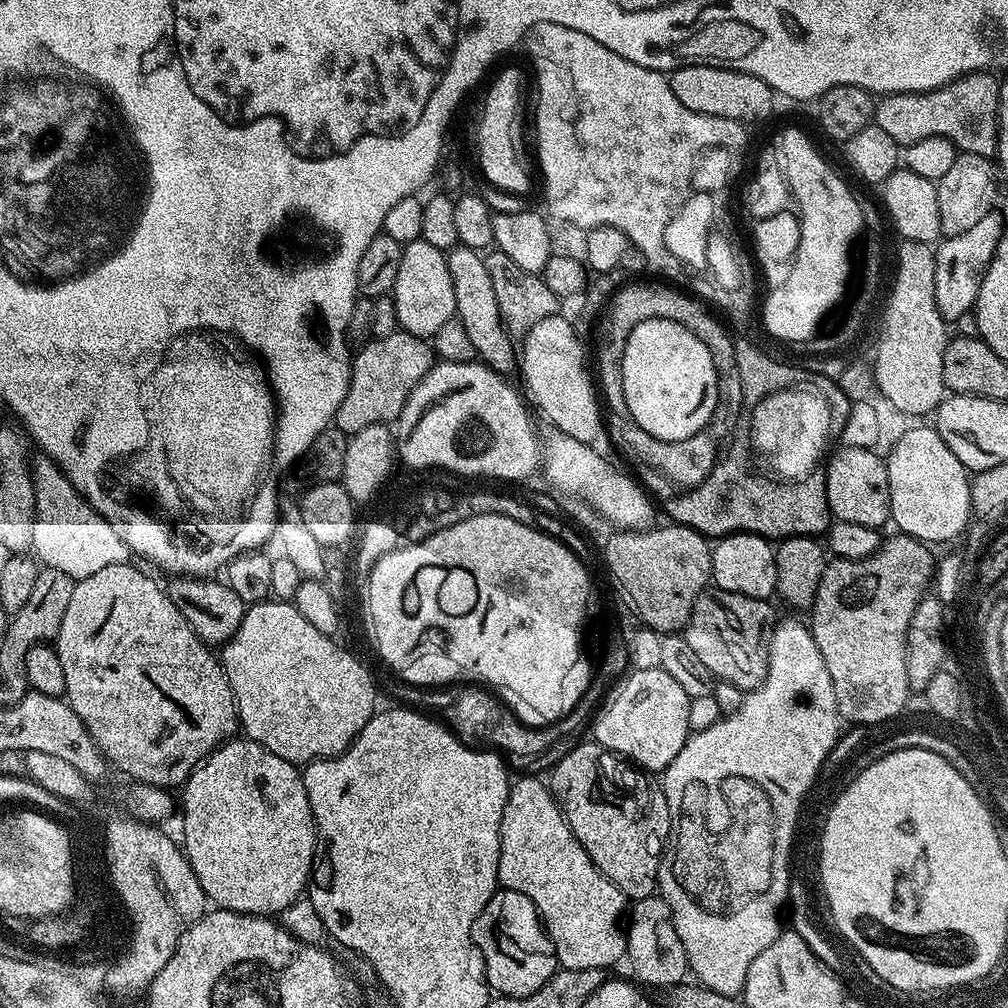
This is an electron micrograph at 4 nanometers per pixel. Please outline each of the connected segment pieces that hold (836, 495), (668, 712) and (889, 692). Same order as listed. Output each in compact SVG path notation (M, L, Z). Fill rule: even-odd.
M840 446L833 456L831 453L827 457L824 468L826 498L836 520L858 522L858 526L878 529L883 529L884 523L889 523L894 505L890 502L888 465L878 453L870 448Z
M659 667L654 670L632 670L617 680L599 705L590 729L596 735L593 736L595 743L608 748L617 756L623 756L625 760L649 773L660 774L670 766L670 762L674 762L674 758L678 758L678 750L682 750L689 738L689 726L690 698L686 690L682 690L682 686L678 686L678 682L674 682L674 678L670 678L670 674Z
M895 534L896 536L892 536L883 541L882 547L873 556L866 557L865 560L841 560L839 558L833 559L831 562L825 563L824 565L824 573L822 574L822 582L818 582L818 594L816 595L816 601L812 603L812 607L810 609L810 615L812 615L812 620L810 619L810 627L812 630L812 637L814 638L814 642L818 646L818 650L822 650L822 659L826 661L826 670L830 670L830 682L834 682L834 694L836 695L836 701L838 702L838 710L840 711L841 717L845 721L849 720L849 725L852 726L880 726L885 722L890 722L886 720L892 720L895 718L899 712L903 713L905 711L905 704L909 698L909 690L908 690L908 679L906 678L906 638L908 637L908 627L910 626L910 618L914 618L914 610L918 606L918 602L920 601L921 596L925 595L929 591L930 581L934 576L934 556L932 560L932 556L928 551L930 551L929 545L927 543L921 542L913 538L913 536L906 536L903 534Z

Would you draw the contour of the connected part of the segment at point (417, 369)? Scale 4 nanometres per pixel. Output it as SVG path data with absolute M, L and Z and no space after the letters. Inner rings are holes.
M397 330L388 336L372 338L369 341L357 356L355 353L352 360L352 383L348 385L346 398L342 398L336 411L334 426L345 434L366 430L366 426L375 424L391 425L406 406L408 395L414 390L414 386L418 386L418 382L432 369L434 363L434 349L425 337L412 336L406 331Z

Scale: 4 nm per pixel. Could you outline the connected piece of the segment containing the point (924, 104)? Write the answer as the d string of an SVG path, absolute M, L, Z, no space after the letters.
M991 71L972 72L969 76L960 76L946 86L935 88L929 92L894 92L885 95L877 103L874 123L886 130L888 139L896 146L907 146L914 142L922 142L922 138L946 138L960 152L982 154L995 157L996 147L1000 141L1000 80Z

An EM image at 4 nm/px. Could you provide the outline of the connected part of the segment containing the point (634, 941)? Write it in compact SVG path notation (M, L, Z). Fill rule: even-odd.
M653 894L635 901L626 920L626 931L628 933L626 964L632 967L631 975L641 985L649 989L652 987L668 990L677 984L685 983L690 972L686 950L682 946L682 938L678 938L678 930L674 930L674 918L663 896Z

